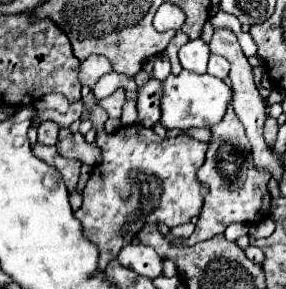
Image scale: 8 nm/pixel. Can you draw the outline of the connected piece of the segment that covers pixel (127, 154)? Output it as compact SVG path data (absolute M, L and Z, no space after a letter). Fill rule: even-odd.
M95 104L89 114L93 128L97 130L95 144L101 148L103 160L91 172L83 190L83 206L75 212L75 218L81 222L85 238L99 248L99 270L103 272L117 252L133 242L145 224L163 222L173 228L199 216L205 188L197 182L195 172L201 168L209 144L197 142L187 134L161 140L153 130L143 128L141 124L131 124L131 128L119 128L117 132L107 134L103 128L107 120L105 110Z

